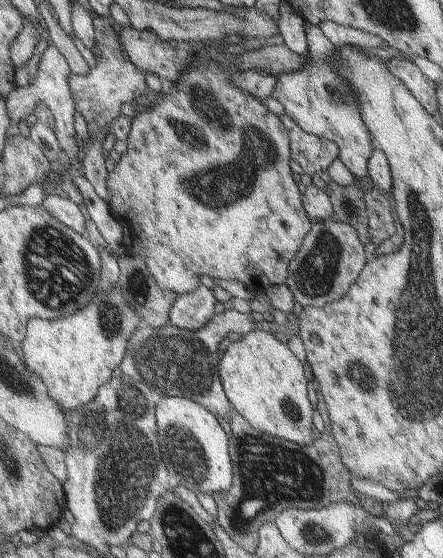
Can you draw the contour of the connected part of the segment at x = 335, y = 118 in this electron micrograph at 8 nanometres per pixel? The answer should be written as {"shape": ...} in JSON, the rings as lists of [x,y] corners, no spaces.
{"shape":[[[305,22],[305,37],[307,40],[307,54],[309,60],[305,66],[296,73],[282,75],[276,82],[271,97],[278,100],[285,109],[286,114],[306,133],[324,137],[337,144],[339,148],[338,159],[355,180],[366,179],[366,160],[371,160],[372,151],[377,149],[376,141],[372,140],[370,129],[364,124],[360,116],[359,104],[347,82],[333,70],[332,54],[336,52],[334,46],[324,37],[318,25]]]}

